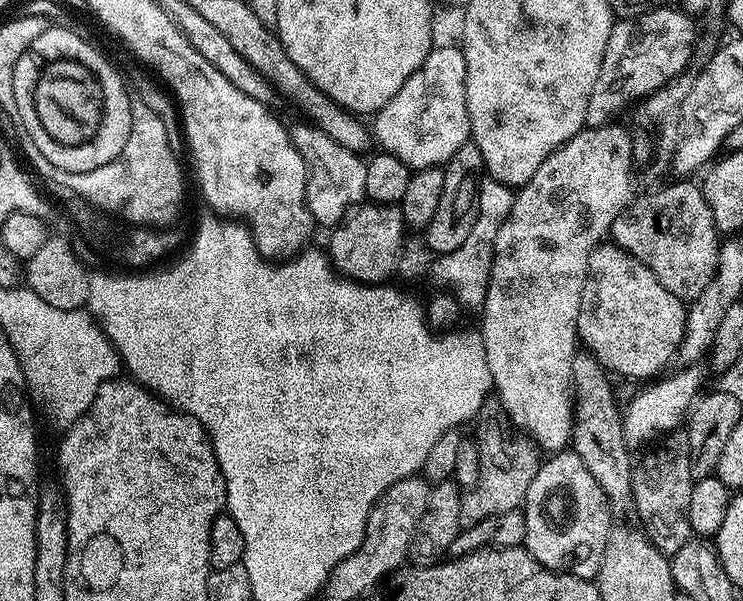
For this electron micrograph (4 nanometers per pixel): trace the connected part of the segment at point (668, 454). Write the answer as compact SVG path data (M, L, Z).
M673 431L665 440L667 441L662 448L637 461L633 467L632 489L636 496L640 519L643 523L650 524L650 535L656 548L664 555L671 556L694 534L689 526L689 506L695 480L690 466L687 431Z

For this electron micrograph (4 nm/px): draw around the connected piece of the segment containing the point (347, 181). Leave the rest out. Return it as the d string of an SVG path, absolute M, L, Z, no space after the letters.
M311 122L291 125L290 135L292 145L302 154L304 165L308 168L306 182L306 202L317 225L339 224L344 215L352 207L365 199L366 190L366 163L357 153L346 150L346 146L338 146L330 134L323 132Z

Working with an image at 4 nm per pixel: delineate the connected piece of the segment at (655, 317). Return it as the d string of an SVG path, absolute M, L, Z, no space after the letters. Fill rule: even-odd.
M601 242L597 248L590 254L590 266L586 274L586 282L582 286L582 302L578 310L578 326L576 327L576 335L579 343L583 345L587 351L593 352L598 358L598 362L607 368L609 373L620 376L629 376L632 380L644 380L647 376L649 378L656 378L664 371L663 368L671 362L672 359L677 359L680 351L680 344L684 341L684 332L687 330L686 318L688 317L686 311L685 301L680 300L674 294L670 294L670 290L666 290L666 286L662 286L662 282L658 282L656 275L651 272L648 267L642 262L638 262L638 258L634 258L630 253L622 251L611 242Z

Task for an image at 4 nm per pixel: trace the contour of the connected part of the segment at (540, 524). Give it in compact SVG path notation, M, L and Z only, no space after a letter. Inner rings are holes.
M561 450L551 453L547 459L545 464L543 461L537 467L526 490L526 498L522 505L526 522L523 547L528 549L537 562L552 572L565 572L583 580L595 581L600 574L606 542L612 529L612 510L608 507L608 499L602 486L594 482L594 474L586 470L586 462L582 462L582 458L576 452Z

